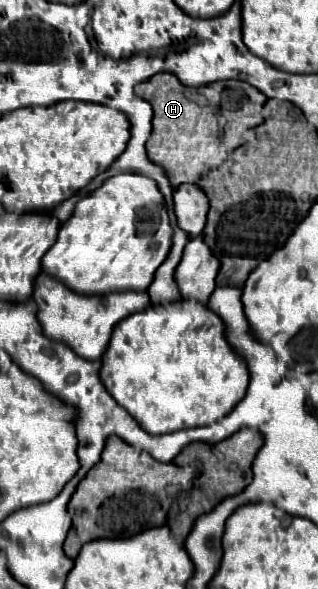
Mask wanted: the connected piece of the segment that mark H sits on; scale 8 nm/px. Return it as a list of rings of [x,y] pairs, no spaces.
[[[155,74],[135,86],[135,94],[153,106],[153,132],[147,140],[147,156],[165,168],[173,188],[183,182],[197,182],[203,172],[217,168],[231,150],[241,146],[247,140],[247,130],[261,122],[261,106],[267,100],[257,88],[241,80],[187,88],[173,74]]]

